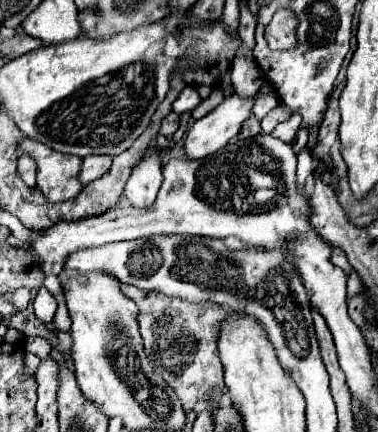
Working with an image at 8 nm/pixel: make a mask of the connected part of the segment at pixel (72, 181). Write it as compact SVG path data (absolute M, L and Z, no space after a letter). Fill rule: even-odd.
M32 138L20 140L18 154L26 154L36 160L36 182L48 202L72 200L84 188L78 178L82 164L80 156L60 154L48 146L42 146L40 142L34 142Z

